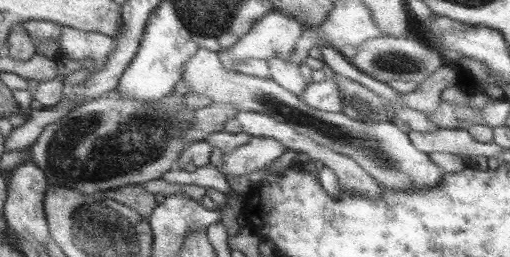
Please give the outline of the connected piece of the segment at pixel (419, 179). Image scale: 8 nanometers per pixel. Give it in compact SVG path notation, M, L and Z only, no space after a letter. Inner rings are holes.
M200 48L196 56L186 63L183 82L188 85L192 93L205 95L212 102L232 103L240 112L246 110L265 113L282 123L293 124L298 133L337 151L340 155L353 159L383 189L398 192L408 192L410 189L430 189L430 187L436 187L442 179L443 169L436 166L428 158L427 153L414 148L410 138L391 120L363 122L348 117L345 111L330 113L314 109L272 78L254 77L229 71L223 65L218 51Z

